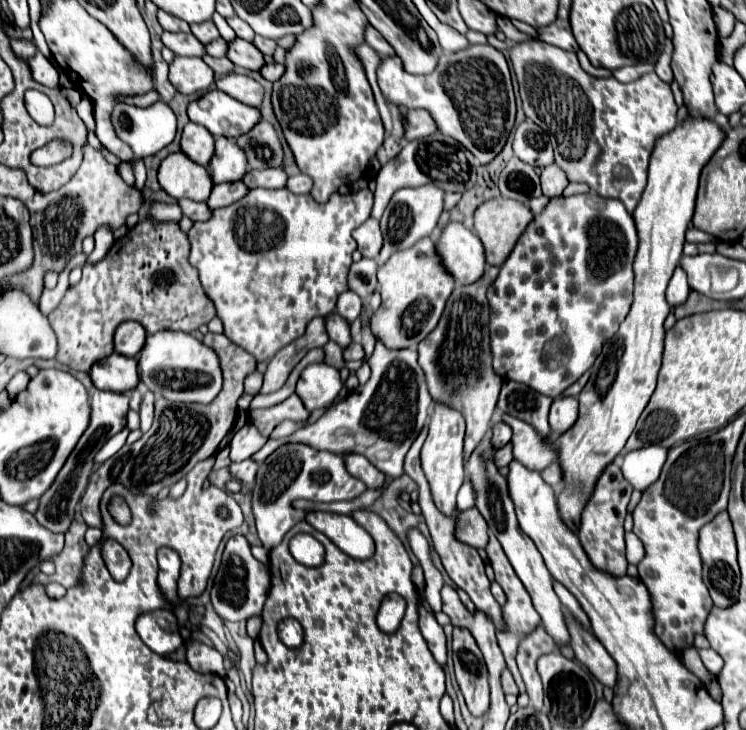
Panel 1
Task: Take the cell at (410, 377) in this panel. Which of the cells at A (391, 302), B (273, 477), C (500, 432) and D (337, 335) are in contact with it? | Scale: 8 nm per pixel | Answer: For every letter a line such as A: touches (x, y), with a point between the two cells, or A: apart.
A: touches (394, 348)
B: touches (302, 443)
C: apart
D: apart

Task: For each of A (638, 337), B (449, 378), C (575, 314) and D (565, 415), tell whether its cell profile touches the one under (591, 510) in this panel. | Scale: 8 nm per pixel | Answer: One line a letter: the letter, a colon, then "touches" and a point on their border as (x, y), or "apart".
A: touches (591, 495)
B: apart
C: apart
D: apart

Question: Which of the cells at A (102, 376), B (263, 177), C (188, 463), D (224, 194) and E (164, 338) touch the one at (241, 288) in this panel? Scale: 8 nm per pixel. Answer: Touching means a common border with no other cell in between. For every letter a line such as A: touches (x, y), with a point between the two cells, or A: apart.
A: apart
B: touches (267, 188)
C: touches (240, 346)
D: touches (231, 203)
E: apart

